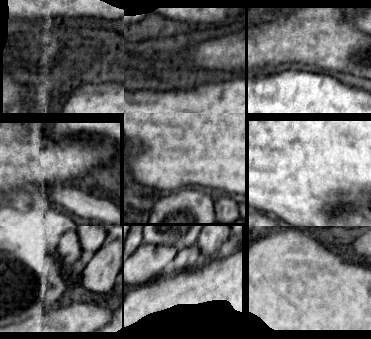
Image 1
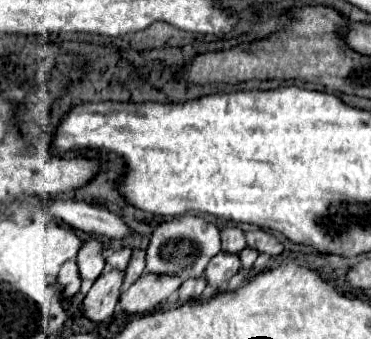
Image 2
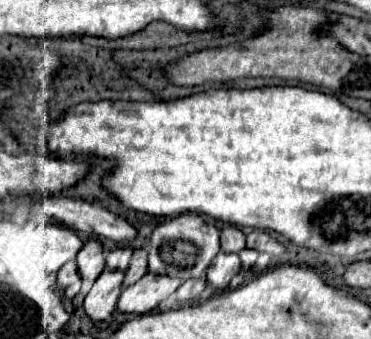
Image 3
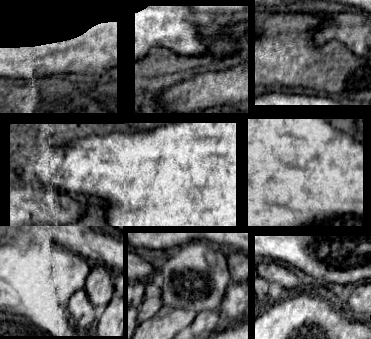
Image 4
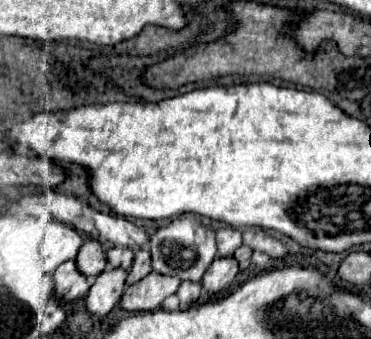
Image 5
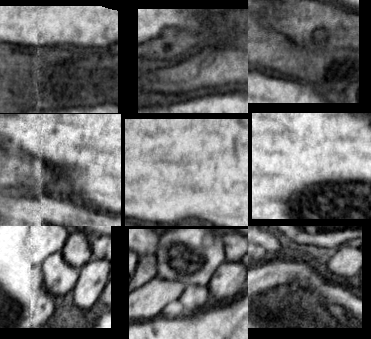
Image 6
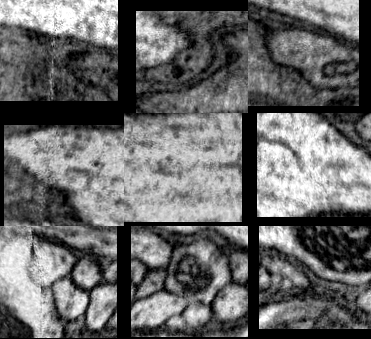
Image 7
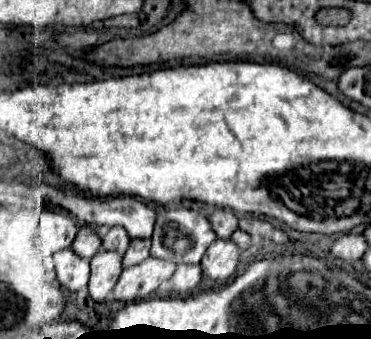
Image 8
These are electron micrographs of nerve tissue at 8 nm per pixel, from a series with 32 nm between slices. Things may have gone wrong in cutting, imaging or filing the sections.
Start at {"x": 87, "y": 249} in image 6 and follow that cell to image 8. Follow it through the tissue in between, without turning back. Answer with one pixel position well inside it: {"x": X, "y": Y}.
{"x": 86, "y": 243}

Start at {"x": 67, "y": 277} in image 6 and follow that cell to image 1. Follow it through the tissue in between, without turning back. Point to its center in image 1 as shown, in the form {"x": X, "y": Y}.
{"x": 68, "y": 247}

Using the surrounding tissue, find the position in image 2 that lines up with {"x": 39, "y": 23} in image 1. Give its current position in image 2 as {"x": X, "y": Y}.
{"x": 35, "y": 37}

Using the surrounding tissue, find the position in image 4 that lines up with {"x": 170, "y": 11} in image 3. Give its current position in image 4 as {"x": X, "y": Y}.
{"x": 171, "y": 38}

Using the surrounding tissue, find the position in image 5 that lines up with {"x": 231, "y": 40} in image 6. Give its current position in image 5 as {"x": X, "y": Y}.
{"x": 211, "y": 33}

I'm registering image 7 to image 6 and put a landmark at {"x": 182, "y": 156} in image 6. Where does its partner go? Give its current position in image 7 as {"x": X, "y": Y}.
{"x": 190, "y": 168}

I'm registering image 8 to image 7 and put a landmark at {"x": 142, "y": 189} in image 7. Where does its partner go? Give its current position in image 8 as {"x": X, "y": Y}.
{"x": 130, "y": 156}

